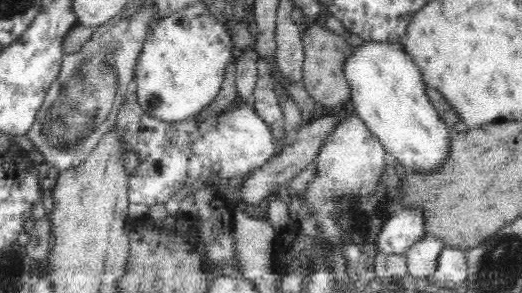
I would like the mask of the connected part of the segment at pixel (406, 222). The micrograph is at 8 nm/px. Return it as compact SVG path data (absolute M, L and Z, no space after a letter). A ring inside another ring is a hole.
M402 209L380 221L375 239L380 255L403 255L418 239L424 237L424 221L420 211Z

